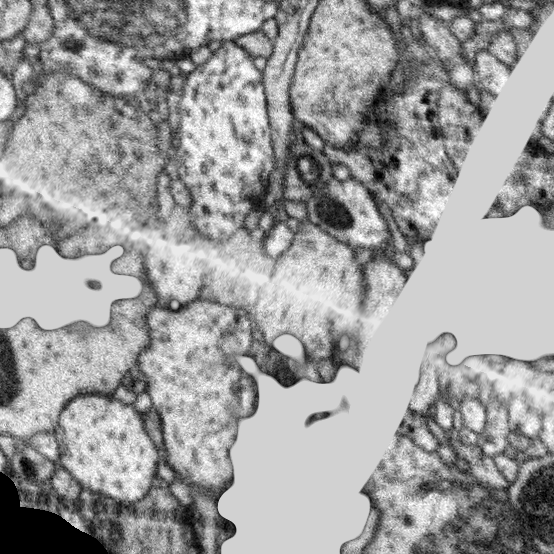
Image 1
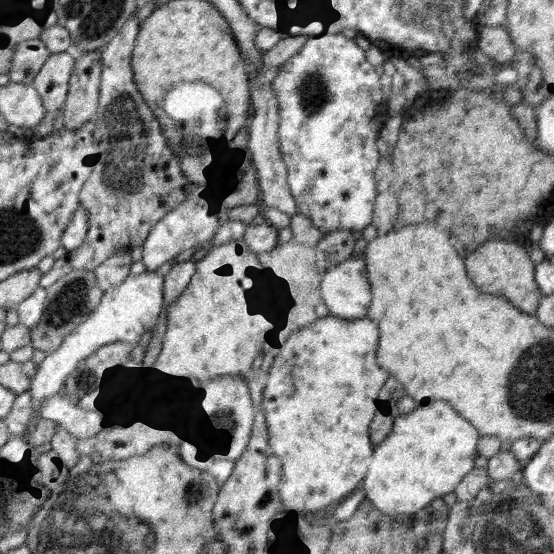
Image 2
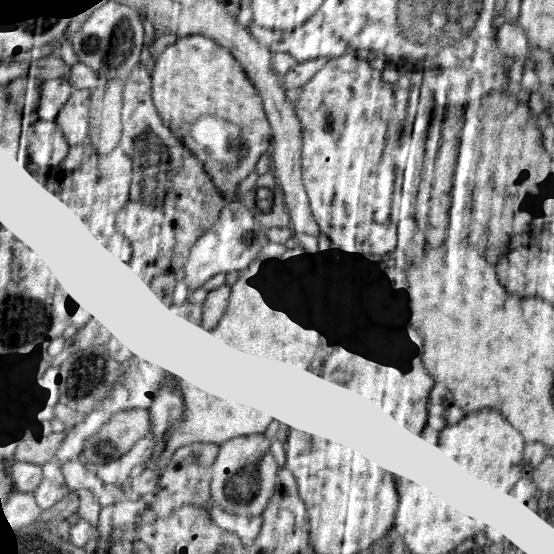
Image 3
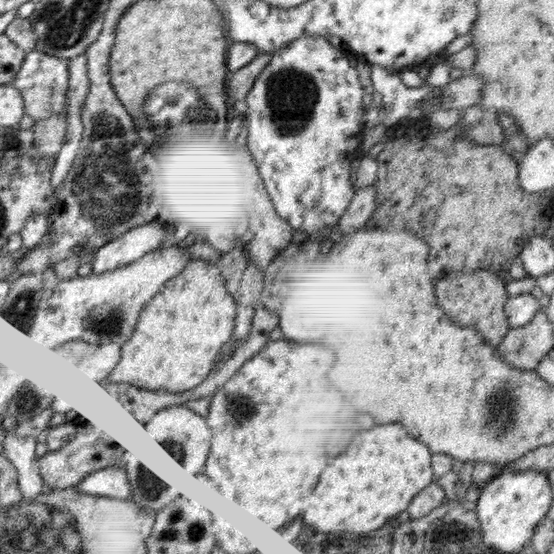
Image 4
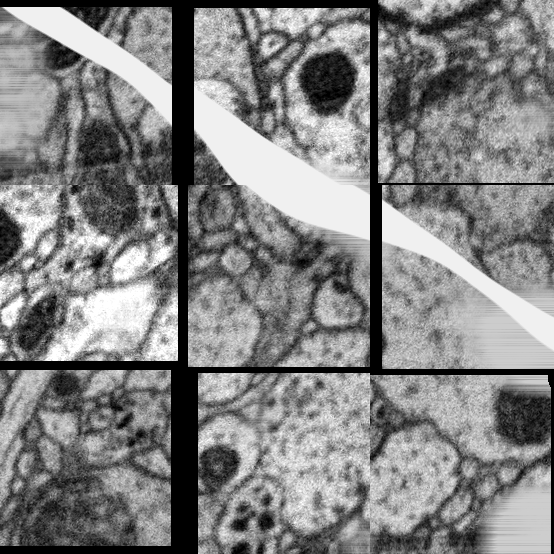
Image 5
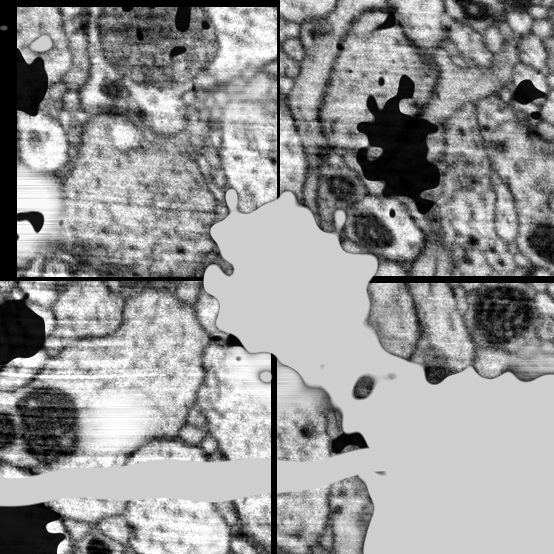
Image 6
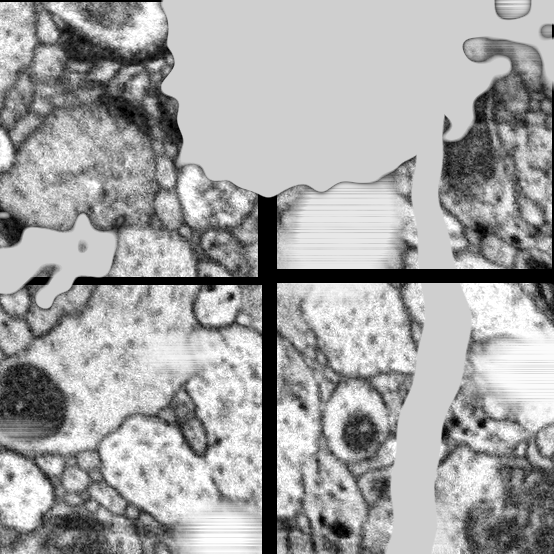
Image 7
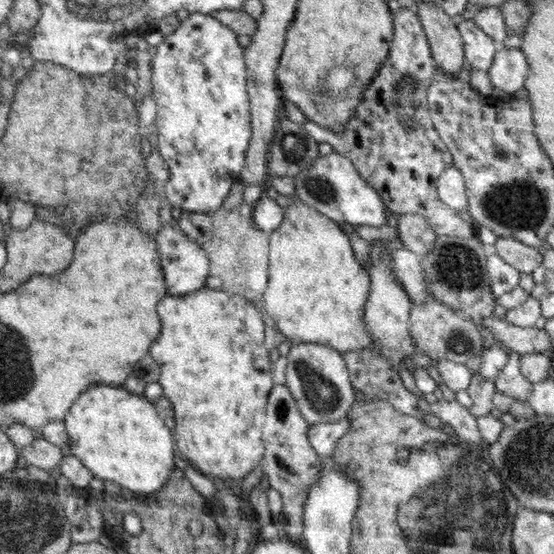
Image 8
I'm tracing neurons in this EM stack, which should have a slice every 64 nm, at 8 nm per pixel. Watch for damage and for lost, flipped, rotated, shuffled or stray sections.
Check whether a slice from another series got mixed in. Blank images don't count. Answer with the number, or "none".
none

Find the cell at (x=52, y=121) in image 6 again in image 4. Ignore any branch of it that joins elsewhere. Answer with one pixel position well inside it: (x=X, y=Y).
(x=546, y=166)

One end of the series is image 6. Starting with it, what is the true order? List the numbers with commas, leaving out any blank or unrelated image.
6, 1, 8, 3, 2, 7, 5, 4

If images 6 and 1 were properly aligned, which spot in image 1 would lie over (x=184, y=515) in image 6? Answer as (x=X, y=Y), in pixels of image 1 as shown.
(x=113, y=435)

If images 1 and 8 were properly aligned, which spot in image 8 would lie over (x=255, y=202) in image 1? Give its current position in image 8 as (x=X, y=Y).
(x=236, y=178)

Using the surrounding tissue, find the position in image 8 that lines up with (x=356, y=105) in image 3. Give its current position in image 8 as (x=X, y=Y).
(x=189, y=59)

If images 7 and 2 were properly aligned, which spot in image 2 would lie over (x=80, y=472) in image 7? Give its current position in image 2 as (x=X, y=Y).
(x=497, y=454)

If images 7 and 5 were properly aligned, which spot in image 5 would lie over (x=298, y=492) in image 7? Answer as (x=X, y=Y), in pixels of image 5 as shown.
(x=289, y=507)

